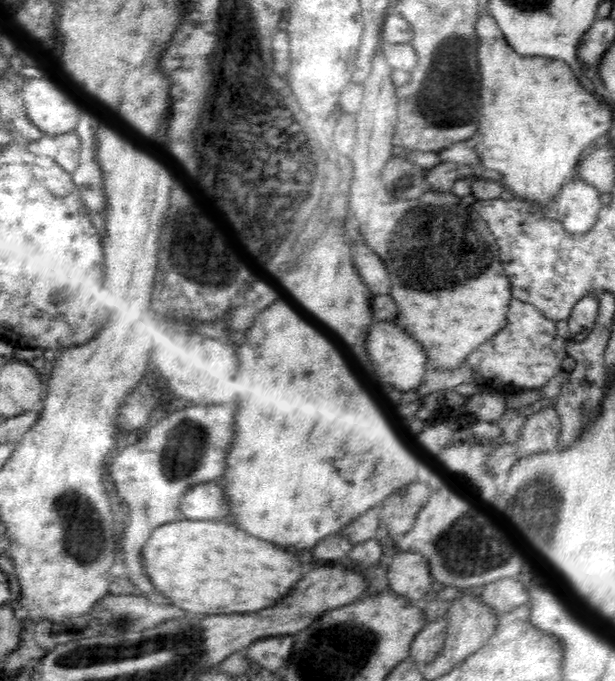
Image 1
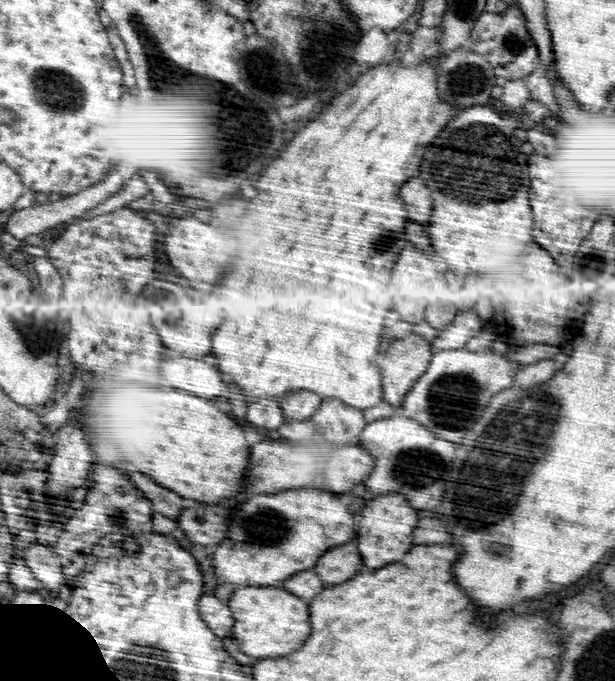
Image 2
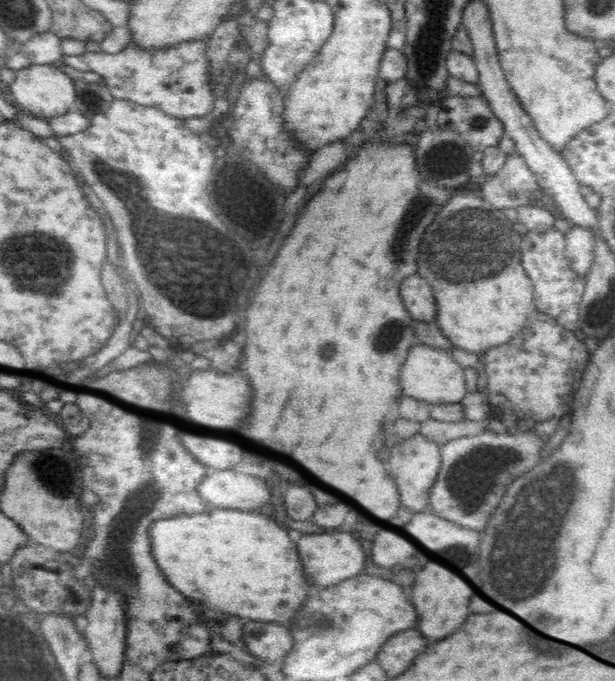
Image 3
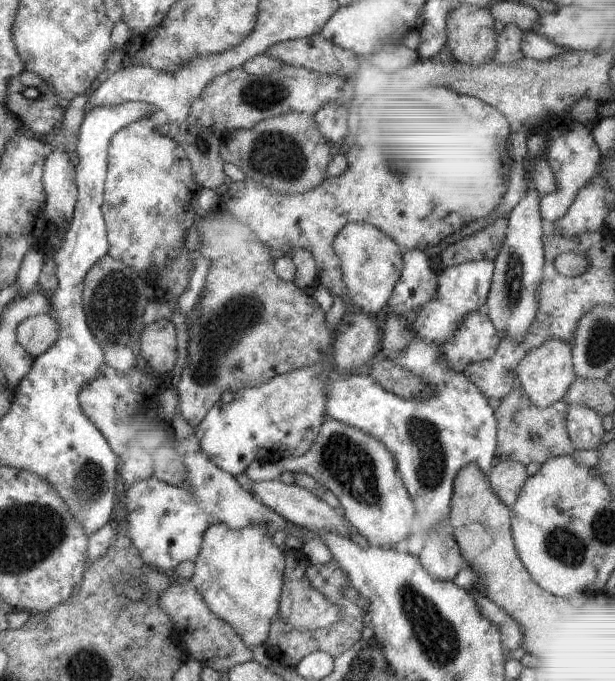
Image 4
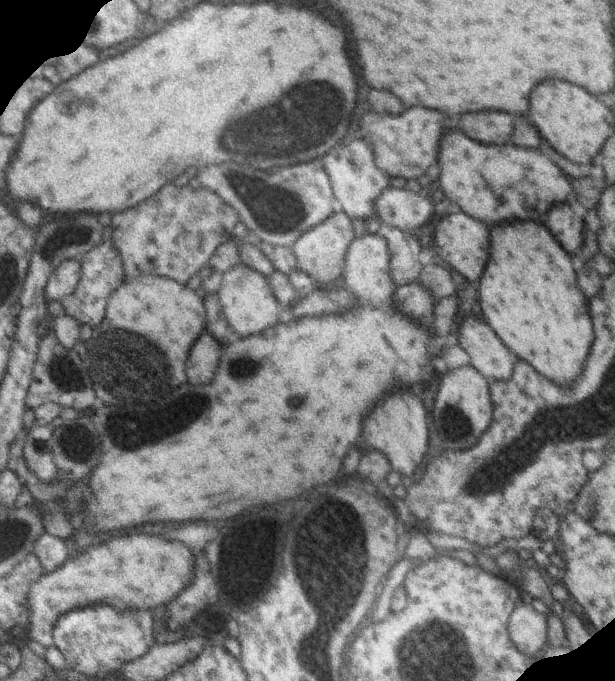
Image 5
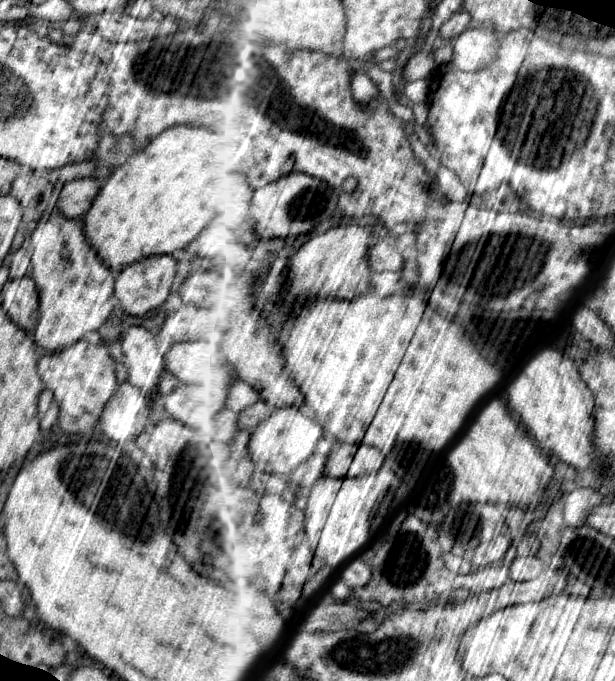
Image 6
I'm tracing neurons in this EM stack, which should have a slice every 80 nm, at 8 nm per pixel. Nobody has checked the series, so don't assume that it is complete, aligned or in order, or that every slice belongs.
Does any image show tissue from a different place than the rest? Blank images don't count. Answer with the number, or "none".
4

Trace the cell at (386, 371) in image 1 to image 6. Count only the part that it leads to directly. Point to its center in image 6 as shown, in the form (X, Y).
(287, 437)

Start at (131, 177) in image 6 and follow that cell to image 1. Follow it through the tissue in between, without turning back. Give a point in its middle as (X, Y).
(206, 566)

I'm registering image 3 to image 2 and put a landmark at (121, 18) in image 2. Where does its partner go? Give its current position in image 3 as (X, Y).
(88, 170)

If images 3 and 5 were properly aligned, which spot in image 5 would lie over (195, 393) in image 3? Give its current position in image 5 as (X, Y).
(412, 467)

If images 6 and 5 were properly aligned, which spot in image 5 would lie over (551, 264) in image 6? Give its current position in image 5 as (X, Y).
(315, 605)

